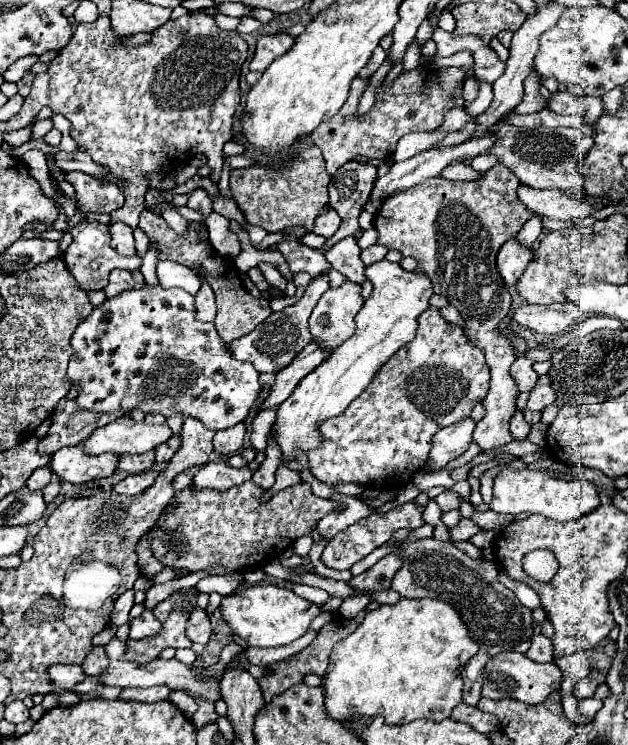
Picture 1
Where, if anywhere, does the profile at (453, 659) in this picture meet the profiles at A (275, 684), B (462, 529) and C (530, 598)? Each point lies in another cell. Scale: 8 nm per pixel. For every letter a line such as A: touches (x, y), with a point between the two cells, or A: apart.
A: touches (334, 645)
B: apart
C: apart

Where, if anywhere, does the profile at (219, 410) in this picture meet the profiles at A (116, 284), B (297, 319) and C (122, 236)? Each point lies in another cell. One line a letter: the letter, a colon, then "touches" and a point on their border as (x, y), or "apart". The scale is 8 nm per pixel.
A: touches (126, 290)
B: touches (240, 360)
C: apart

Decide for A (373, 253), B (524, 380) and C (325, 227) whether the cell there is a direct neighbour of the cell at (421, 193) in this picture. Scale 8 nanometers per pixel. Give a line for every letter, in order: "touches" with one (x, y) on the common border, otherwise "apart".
A: touches (383, 245)
B: touches (512, 376)
C: apart

